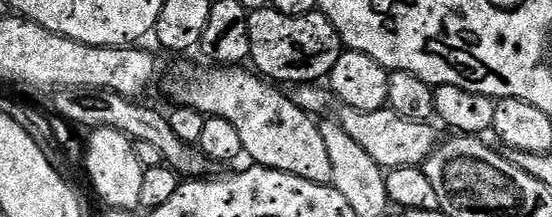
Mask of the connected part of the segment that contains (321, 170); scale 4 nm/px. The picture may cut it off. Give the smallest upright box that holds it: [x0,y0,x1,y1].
[168,65,331,186]

